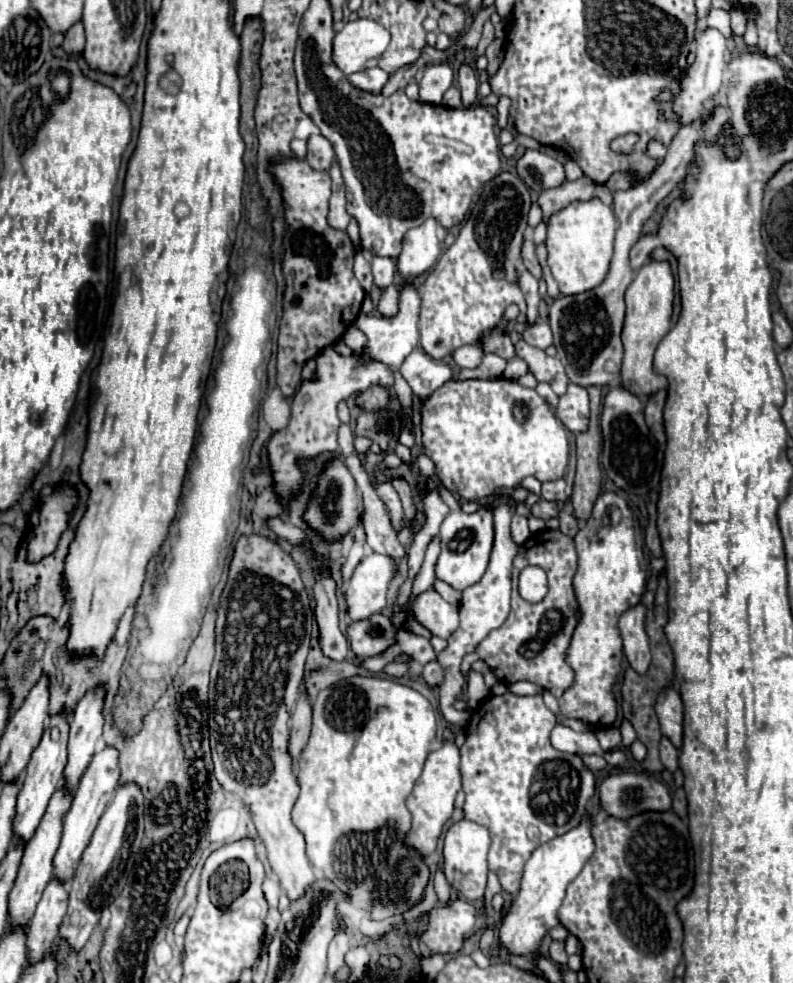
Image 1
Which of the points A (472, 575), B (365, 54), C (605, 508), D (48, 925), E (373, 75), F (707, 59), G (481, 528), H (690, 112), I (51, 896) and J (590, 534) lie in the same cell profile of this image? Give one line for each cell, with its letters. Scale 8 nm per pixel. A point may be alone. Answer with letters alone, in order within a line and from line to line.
A G
B
C J
D I
E
F H

